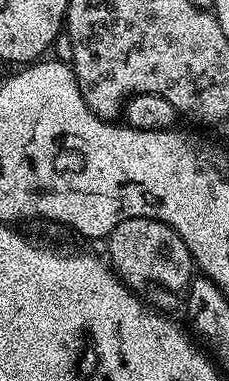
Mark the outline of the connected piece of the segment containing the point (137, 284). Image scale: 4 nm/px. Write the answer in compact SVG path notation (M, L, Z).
M125 219L120 221L120 225L116 225L116 229L112 229L112 233L108 236L109 243L108 262L114 274L139 299L154 309L174 307L181 299L183 302L184 296L190 290L190 280L196 274L196 264L190 255L188 245L184 245L181 237L168 224L161 223L158 219Z

